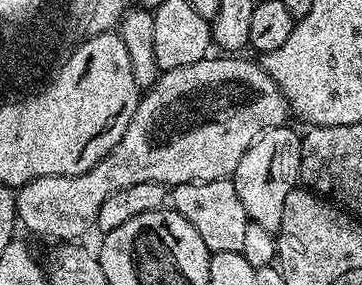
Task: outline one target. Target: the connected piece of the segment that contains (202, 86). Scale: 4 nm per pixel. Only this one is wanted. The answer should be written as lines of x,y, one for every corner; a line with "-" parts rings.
220,56
201,58
196,64
184,64
184,68
163,70
153,86
139,97
138,107
124,132
124,136
96,163
91,170
72,176
44,176
24,184
17,191
18,221
27,226
34,234
42,238
58,238
59,243
70,244
95,229
100,207
112,192
120,192
132,184
159,182
167,188
173,188
185,182
207,182
230,178
240,156
264,131
288,122
286,97
278,85
268,76
257,61
249,62
244,56

